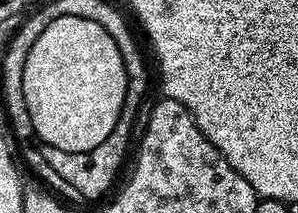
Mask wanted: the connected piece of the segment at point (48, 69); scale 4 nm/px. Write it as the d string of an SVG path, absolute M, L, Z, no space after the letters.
M54 19L54 23L50 23L42 35L38 35L34 47L30 47L30 55L26 55L26 67L22 71L22 95L26 99L26 111L30 111L36 137L43 144L58 147L58 151L90 151L98 147L98 143L103 143L106 135L114 131L114 123L118 123L127 90L128 72L122 55L114 39L110 39L106 27L94 19Z

